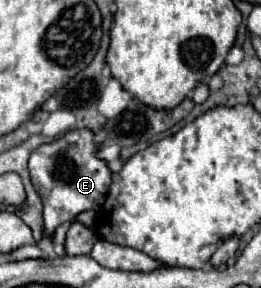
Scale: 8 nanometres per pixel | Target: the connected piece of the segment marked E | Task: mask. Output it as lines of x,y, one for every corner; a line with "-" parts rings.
80,128
64,134
62,138
42,144
30,156
30,178
34,188
44,200
44,230
52,236
54,228
78,216
84,210
98,210
106,202
112,172
108,164
98,158
98,144
90,128

